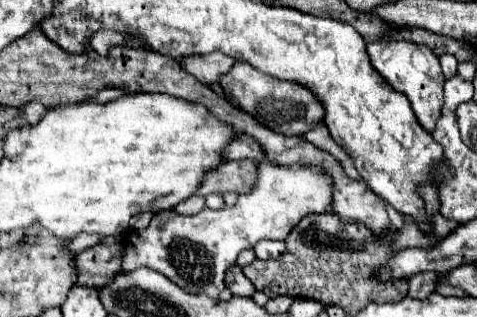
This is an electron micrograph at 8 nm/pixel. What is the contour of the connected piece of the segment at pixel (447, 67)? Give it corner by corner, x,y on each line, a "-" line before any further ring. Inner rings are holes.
442,54
442,56
440,56
440,64
442,64
442,72
444,72
446,78
450,78
450,76
456,74
458,60
456,60
452,54

